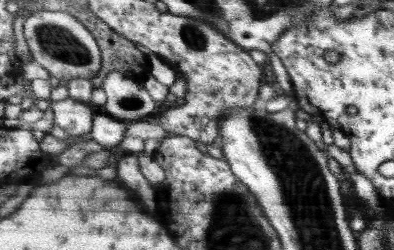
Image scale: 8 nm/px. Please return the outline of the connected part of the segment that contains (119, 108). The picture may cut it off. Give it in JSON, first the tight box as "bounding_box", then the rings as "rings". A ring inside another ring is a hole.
{"bounding_box":[102,72,157,122],"rings":[[[113,72],[113,76],[105,79],[102,88],[108,96],[104,107],[114,118],[128,122],[148,120],[149,114],[153,114],[157,108],[145,82],[125,76],[121,72]]]}

